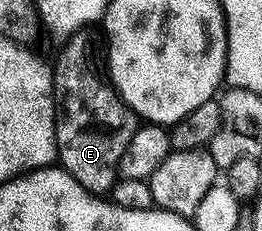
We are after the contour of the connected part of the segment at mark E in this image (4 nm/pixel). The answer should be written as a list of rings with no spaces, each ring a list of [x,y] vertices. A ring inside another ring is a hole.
[[[77,33],[63,44],[64,47],[56,55],[56,63],[52,68],[52,94],[56,101],[56,158],[59,166],[78,181],[93,195],[103,196],[111,192],[120,174],[122,153],[126,153],[126,145],[130,145],[130,137],[134,137],[138,126],[138,117],[131,111],[120,95],[112,88],[111,82],[99,79],[91,71],[92,63],[88,58],[92,55],[92,47],[88,44],[87,34]]]

